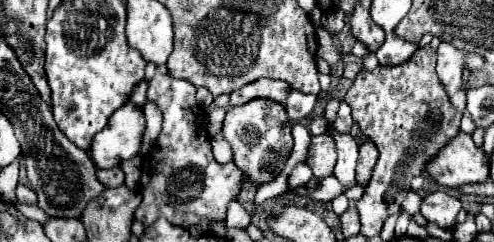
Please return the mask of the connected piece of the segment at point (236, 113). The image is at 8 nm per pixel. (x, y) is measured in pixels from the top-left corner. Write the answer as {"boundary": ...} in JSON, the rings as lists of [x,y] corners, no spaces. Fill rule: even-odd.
{"boundary":[[[253,99],[241,107],[231,107],[223,119],[223,135],[233,149],[233,163],[251,183],[269,183],[285,167],[293,149],[291,121],[285,107],[271,99]]]}

